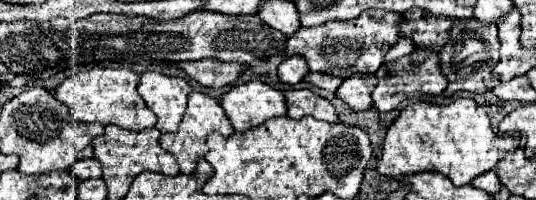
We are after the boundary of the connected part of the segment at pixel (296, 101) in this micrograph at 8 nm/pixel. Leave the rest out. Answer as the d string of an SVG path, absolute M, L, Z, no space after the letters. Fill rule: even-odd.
M309 89L287 91L285 99L287 99L287 109L289 109L291 119L301 119L305 115L311 115L315 119L323 119L323 121L329 121L329 123L339 123L339 115L335 113L333 105L327 99L309 91Z

